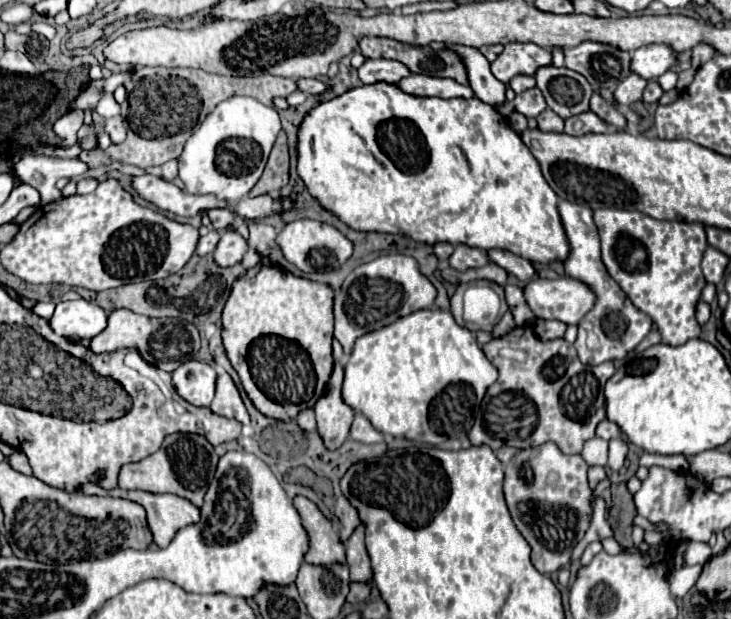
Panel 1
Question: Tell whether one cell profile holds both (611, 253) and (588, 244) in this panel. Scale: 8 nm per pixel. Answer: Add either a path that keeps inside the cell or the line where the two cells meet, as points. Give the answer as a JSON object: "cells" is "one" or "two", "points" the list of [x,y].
{"cells":"two","points":[[593,210],[593,220],[598,228],[599,238],[601,239],[601,258],[606,266],[606,271],[618,283],[633,304]]}

